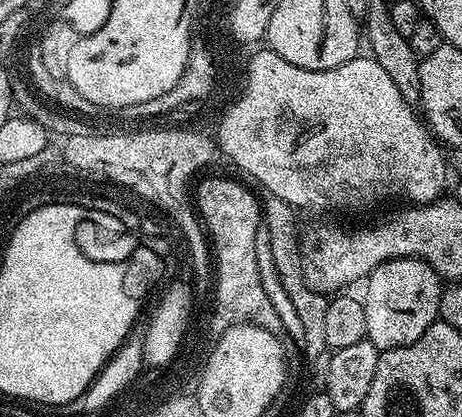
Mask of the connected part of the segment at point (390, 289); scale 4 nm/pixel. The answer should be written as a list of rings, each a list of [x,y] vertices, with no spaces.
[[[400,258],[379,264],[379,268],[369,273],[364,286],[365,338],[373,342],[380,351],[419,340],[419,336],[427,332],[431,323],[438,321],[443,280],[437,275],[435,268],[431,268],[431,264],[423,260]]]

